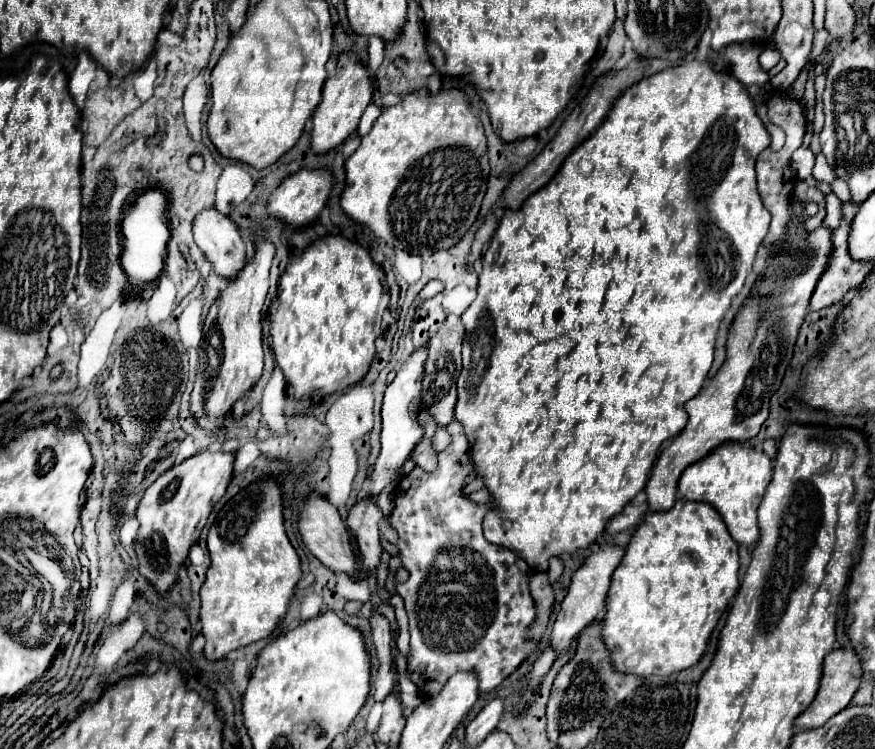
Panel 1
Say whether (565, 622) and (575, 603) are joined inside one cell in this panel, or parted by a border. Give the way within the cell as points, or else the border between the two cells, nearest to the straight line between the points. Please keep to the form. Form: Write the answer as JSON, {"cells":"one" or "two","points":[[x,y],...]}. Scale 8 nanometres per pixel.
{"cells":"one","points":[[569,615]]}

